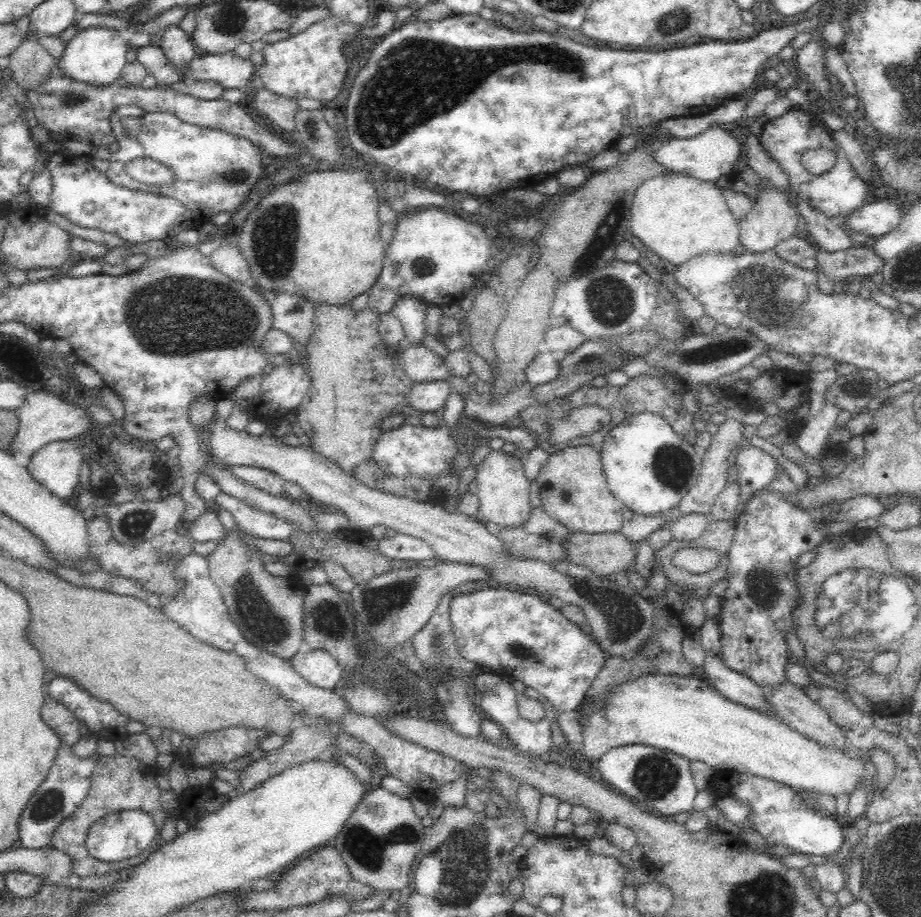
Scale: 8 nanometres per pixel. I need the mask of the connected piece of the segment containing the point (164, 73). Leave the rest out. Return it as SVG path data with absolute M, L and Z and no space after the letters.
M156 42L150 44L150 46L144 46L144 48L136 48L136 58L138 58L138 64L144 66L144 70L148 72L148 76L152 76L152 78L158 80L160 88L162 86L172 86L174 82L178 82L182 78L168 64L162 46L156 44Z

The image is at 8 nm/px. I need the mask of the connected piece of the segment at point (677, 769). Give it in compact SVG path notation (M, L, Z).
M628 744L612 748L596 762L596 770L602 774L604 784L608 788L622 792L636 804L646 804L650 808L656 808L660 814L664 814L664 818L672 818L678 812L688 812L694 808L698 790L694 786L688 766L690 766L688 758L644 744Z

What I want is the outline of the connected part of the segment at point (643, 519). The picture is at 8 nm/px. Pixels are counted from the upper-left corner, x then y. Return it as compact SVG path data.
M726 422L720 430L718 430L718 434L714 436L714 444L710 446L710 450L702 456L704 458L704 466L702 466L702 472L700 472L700 476L698 476L698 482L690 488L690 492L680 500L680 504L676 506L676 508L672 508L672 510L668 510L666 514L660 514L660 516L640 516L640 514L634 514L634 520L632 522L624 522L622 524L622 534L624 534L624 538L628 540L628 542L644 542L652 532L656 532L656 530L660 530L660 524L662 522L666 522L666 520L670 520L670 522L674 522L676 518L680 518L680 516L686 516L686 514L704 514L704 516L710 516L710 510L712 510L712 506L714 506L714 502L716 502L716 498L728 488L728 458L730 458L730 454L734 452L734 448L740 444L740 442L746 442L744 440L744 426L740 424L740 422Z

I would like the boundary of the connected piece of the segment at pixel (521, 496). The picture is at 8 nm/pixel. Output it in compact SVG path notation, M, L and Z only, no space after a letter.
M484 452L484 464L476 472L476 484L478 484L478 500L480 500L480 512L476 520L480 522L494 522L502 528L520 528L526 524L530 512L534 510L530 506L530 486L532 482L526 478L526 472L522 468L522 462L510 456L504 456L502 452Z

